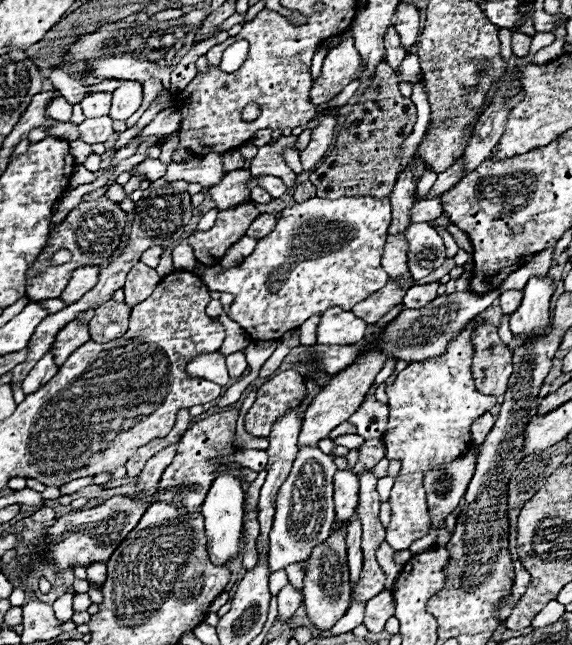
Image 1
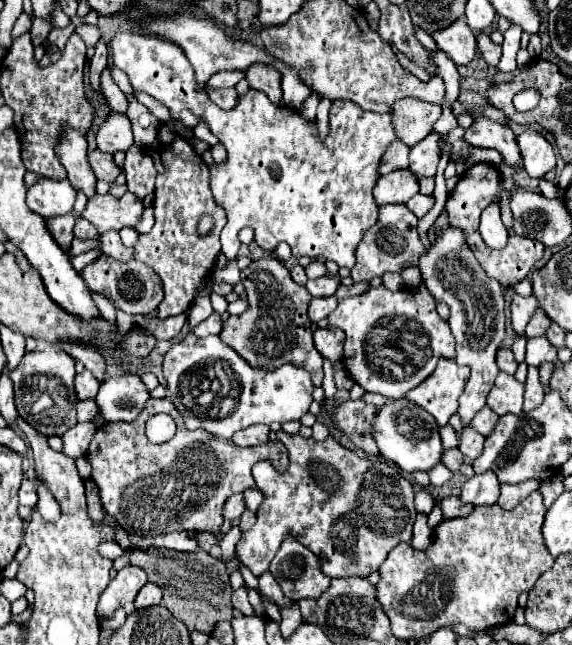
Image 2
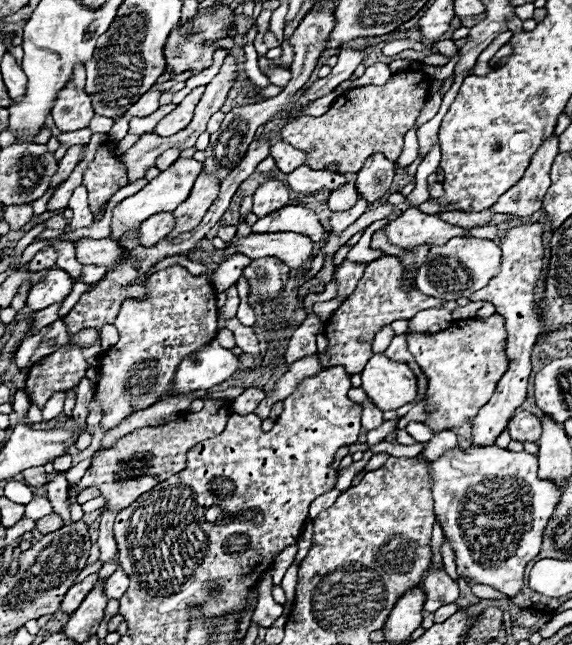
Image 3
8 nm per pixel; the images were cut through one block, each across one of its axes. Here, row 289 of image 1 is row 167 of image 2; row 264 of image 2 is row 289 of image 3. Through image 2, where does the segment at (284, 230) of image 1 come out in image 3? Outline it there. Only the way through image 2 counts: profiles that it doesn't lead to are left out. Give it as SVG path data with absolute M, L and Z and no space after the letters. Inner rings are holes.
M344 260L342 266L338 266L338 270L336 270L338 294L344 294L344 296L352 294L360 276L362 276L362 272L364 272L364 268L366 268L364 264L354 264L350 260Z

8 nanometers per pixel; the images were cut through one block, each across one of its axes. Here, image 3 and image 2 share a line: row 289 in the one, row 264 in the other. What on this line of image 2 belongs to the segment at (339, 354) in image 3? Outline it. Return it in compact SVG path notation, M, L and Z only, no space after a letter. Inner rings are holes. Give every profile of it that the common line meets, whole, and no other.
M404 204L380 206L378 222L364 234L356 248L356 266L350 276L358 284L370 282L374 276L382 276L386 272L400 272L406 266L418 266L418 258L424 250L426 248L418 236L418 218Z

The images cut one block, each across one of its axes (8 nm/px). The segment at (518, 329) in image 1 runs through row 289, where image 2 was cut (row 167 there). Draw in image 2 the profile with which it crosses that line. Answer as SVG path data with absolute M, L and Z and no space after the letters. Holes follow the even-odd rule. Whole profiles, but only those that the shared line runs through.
M526 130L518 136L518 146L524 170L532 178L542 178L546 172L550 172L556 166L556 152L542 134Z

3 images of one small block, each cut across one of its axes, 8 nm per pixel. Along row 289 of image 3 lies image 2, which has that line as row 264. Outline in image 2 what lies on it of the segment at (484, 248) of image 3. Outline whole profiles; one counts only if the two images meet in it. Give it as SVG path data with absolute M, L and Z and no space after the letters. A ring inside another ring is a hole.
M452 226L442 228L440 234L434 236L430 248L420 258L418 268L432 296L448 304L450 308L448 324L456 338L456 362L468 364L472 368L458 408L464 426L470 426L474 414L486 406L486 396L500 372L496 364L496 352L500 350L500 344L506 338L504 290L498 280L492 280L480 268L480 262L476 260L472 248L468 248L468 240L464 240L464 232Z

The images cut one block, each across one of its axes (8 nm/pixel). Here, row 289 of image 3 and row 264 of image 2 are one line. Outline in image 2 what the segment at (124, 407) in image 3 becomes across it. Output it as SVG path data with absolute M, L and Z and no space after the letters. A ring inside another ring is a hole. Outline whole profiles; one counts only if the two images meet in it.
M158 130L158 138L146 148L146 154L154 160L158 170L154 192L156 224L146 236L140 236L134 250L136 260L148 264L162 278L164 300L158 306L158 318L168 318L188 310L194 290L212 272L220 254L220 232L226 224L226 216L224 208L218 208L210 192L208 166L188 142L174 140L174 134L168 130ZM202 216L214 220L214 226L206 236L198 234L198 222Z

